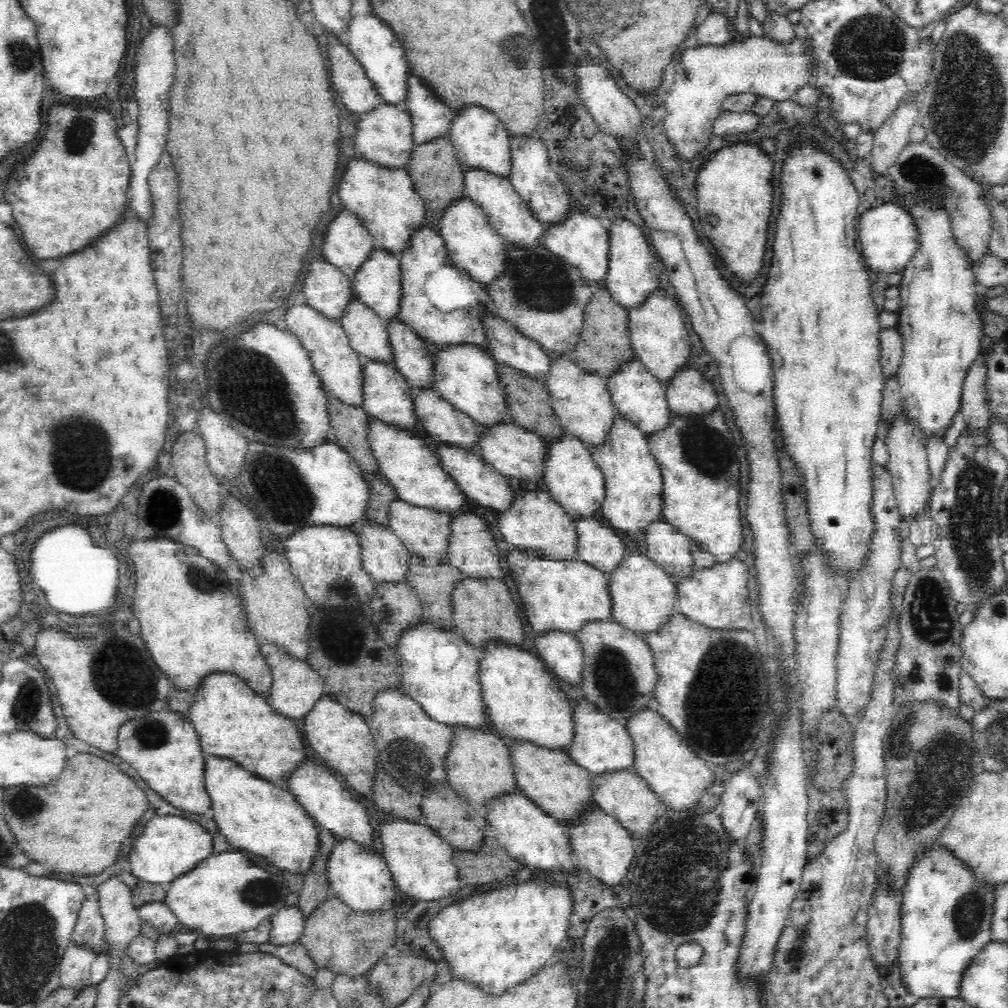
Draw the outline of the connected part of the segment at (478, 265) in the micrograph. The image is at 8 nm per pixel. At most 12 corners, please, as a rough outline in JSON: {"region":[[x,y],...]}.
{"region":[[465,196],[440,216],[451,264],[483,284],[503,269],[503,239]]}

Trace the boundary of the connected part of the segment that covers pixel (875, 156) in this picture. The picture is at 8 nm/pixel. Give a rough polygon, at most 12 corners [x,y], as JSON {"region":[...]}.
{"region":[[919,101],[903,103],[873,134],[870,166],[878,176],[909,144]]}

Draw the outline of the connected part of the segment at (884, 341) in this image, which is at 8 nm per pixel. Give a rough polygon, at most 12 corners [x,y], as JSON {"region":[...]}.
{"region":[[896,327],[881,330],[879,353],[885,380],[896,378],[903,344]]}

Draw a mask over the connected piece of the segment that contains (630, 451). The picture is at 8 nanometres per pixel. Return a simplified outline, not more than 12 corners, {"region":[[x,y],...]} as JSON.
{"region":[[616,412],[588,446],[600,512],[639,534],[662,520],[662,473],[644,432]]}

